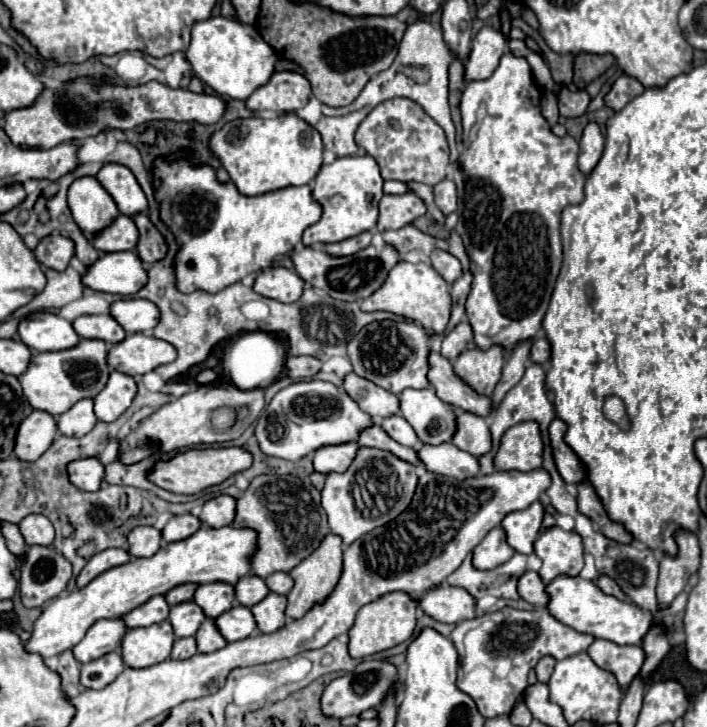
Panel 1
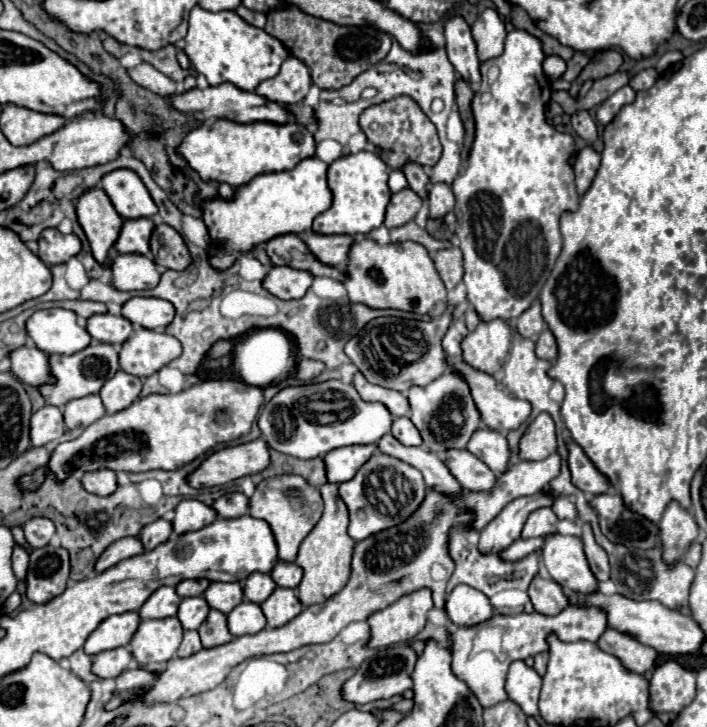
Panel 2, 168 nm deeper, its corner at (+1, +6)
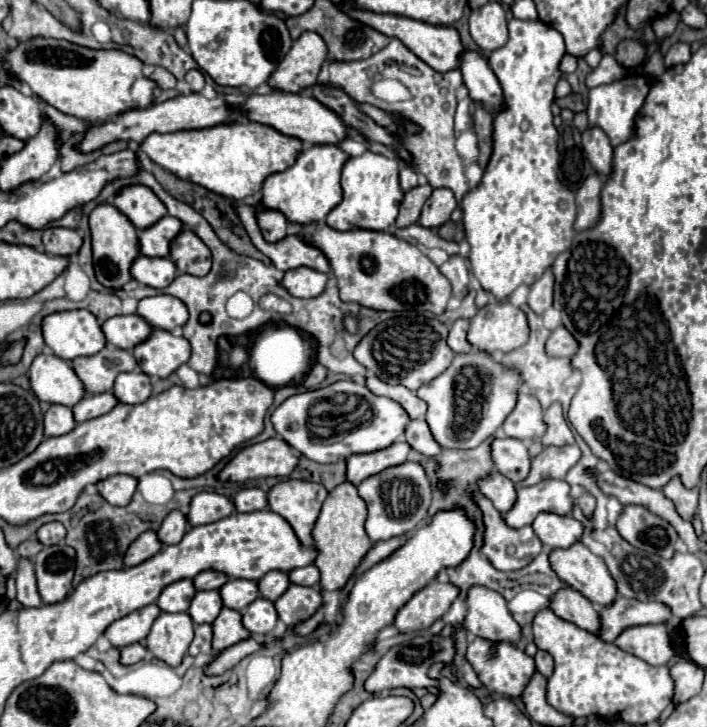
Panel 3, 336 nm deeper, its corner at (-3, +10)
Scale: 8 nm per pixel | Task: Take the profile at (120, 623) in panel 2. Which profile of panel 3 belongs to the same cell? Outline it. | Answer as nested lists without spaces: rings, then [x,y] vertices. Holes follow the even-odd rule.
[[[148,604],[136,612],[130,612],[128,616],[112,622],[104,636],[112,642],[112,646],[116,648],[124,648],[128,644],[134,644],[134,642],[142,642],[148,632],[150,632],[150,626],[152,622],[156,620],[156,616],[160,614],[160,608],[156,604]]]

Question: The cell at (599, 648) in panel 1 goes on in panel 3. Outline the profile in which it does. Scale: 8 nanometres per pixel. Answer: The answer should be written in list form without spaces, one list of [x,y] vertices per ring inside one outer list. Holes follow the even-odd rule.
[[[642,624],[626,628],[614,644],[624,652],[632,652],[652,666],[662,666],[674,656],[674,648],[664,624]]]

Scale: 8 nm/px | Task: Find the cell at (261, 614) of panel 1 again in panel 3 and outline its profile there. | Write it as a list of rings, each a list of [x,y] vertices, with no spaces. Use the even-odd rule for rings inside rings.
[[[290,584],[288,590],[274,602],[278,618],[286,626],[296,626],[310,618],[322,602],[322,592],[318,586],[298,586]]]

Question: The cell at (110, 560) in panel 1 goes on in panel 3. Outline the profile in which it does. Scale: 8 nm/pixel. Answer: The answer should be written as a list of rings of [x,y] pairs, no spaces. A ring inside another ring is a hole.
[[[148,530],[148,532],[140,534],[140,536],[128,546],[128,550],[126,550],[126,554],[124,554],[124,568],[136,566],[136,564],[148,560],[150,556],[158,554],[160,548],[162,548],[162,544],[158,542],[154,530]]]

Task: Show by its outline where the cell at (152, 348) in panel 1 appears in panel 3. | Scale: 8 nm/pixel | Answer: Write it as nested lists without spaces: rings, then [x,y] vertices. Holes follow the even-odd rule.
[[[152,328],[150,336],[136,344],[132,350],[140,370],[148,376],[170,376],[178,366],[188,362],[190,344],[182,336],[174,336],[166,330]]]

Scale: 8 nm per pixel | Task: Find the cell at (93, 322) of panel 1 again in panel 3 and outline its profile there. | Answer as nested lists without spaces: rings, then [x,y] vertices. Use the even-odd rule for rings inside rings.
[[[138,314],[132,316],[112,316],[102,324],[102,332],[110,344],[122,350],[132,350],[136,344],[144,342],[150,334],[150,326]]]

